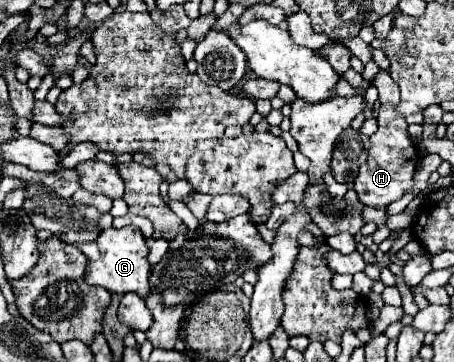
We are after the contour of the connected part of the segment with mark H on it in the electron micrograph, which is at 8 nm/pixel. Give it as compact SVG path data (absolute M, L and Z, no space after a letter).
M379 71L377 77L373 79L373 85L379 91L379 129L369 137L371 147L369 147L369 157L367 161L359 167L359 175L355 179L355 191L359 195L359 201L367 207L387 207L393 201L401 199L403 195L411 193L415 187L413 175L419 163L417 147L413 139L407 133L407 121L401 113L397 113L397 99L399 99L399 87L391 79L387 71Z

